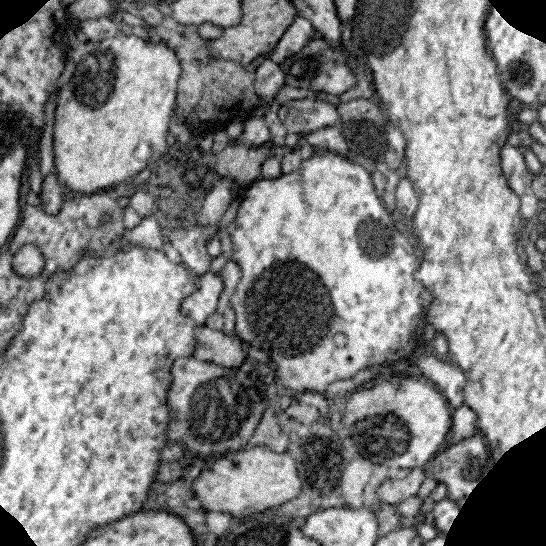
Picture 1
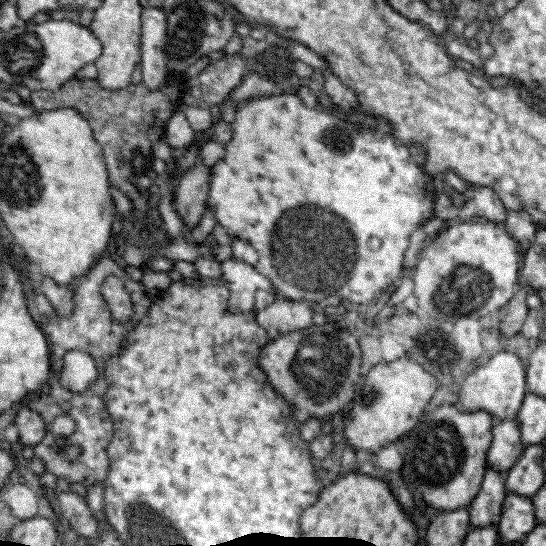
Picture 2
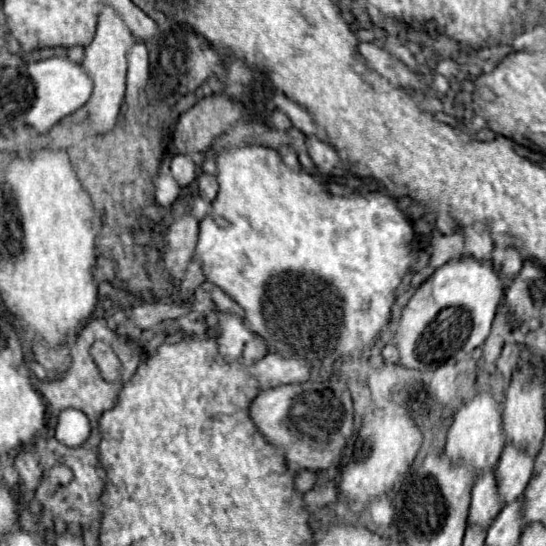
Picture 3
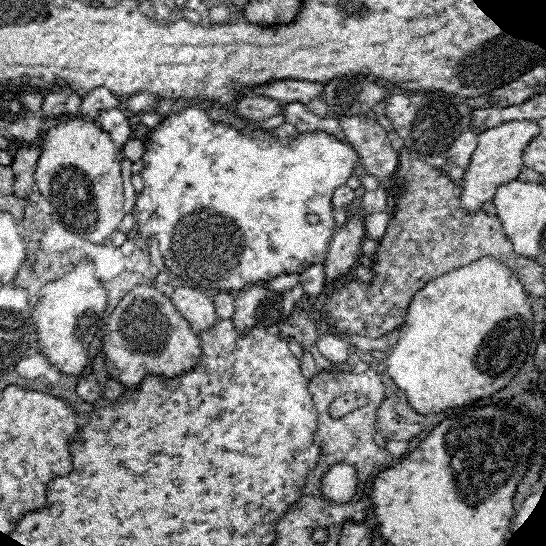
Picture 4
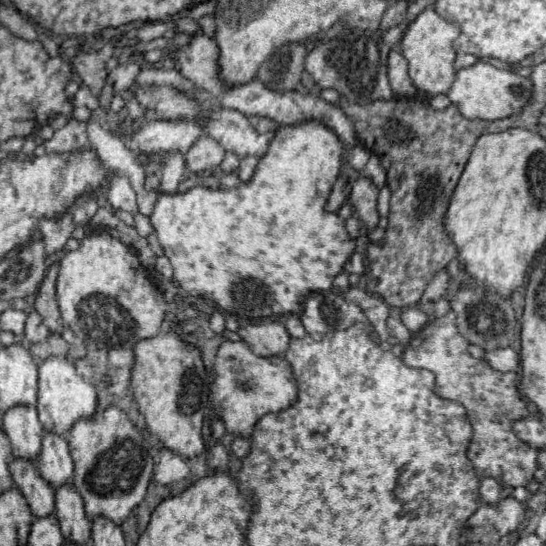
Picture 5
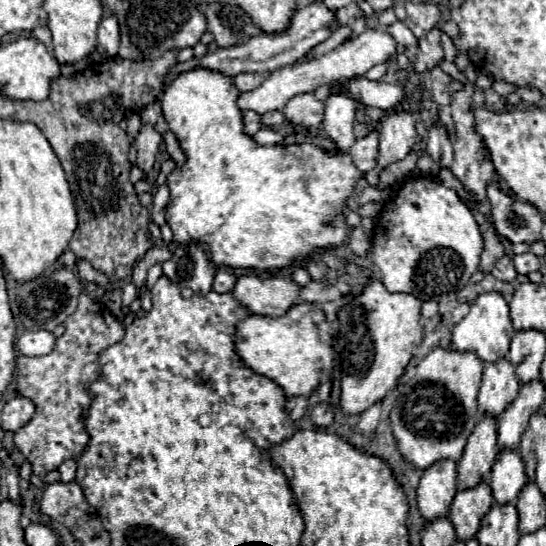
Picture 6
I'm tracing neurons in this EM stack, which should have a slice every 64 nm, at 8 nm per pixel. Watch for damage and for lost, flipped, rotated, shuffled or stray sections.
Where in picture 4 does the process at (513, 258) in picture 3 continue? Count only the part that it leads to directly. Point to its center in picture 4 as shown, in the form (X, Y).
(56, 104)

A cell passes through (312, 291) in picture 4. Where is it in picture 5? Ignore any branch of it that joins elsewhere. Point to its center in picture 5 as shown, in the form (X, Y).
(354, 265)

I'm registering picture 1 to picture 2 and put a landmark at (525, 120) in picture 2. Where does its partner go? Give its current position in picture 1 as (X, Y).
(535, 337)

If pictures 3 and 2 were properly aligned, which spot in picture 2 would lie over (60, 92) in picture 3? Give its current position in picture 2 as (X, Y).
(70, 50)

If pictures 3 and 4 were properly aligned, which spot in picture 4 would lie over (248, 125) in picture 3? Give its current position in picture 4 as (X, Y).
(339, 128)

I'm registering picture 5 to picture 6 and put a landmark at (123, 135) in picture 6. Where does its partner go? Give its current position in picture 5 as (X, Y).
(389, 168)

